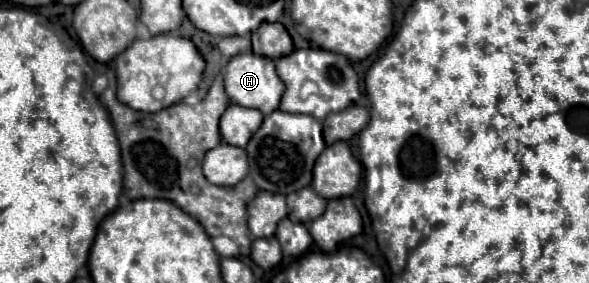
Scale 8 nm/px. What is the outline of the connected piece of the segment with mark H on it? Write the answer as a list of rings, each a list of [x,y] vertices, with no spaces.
[[[238,53],[228,61],[226,71],[224,71],[224,87],[232,103],[258,109],[264,115],[272,113],[272,109],[278,109],[282,93],[284,93],[284,83],[274,71],[274,61],[262,55],[254,55],[254,53]]]

